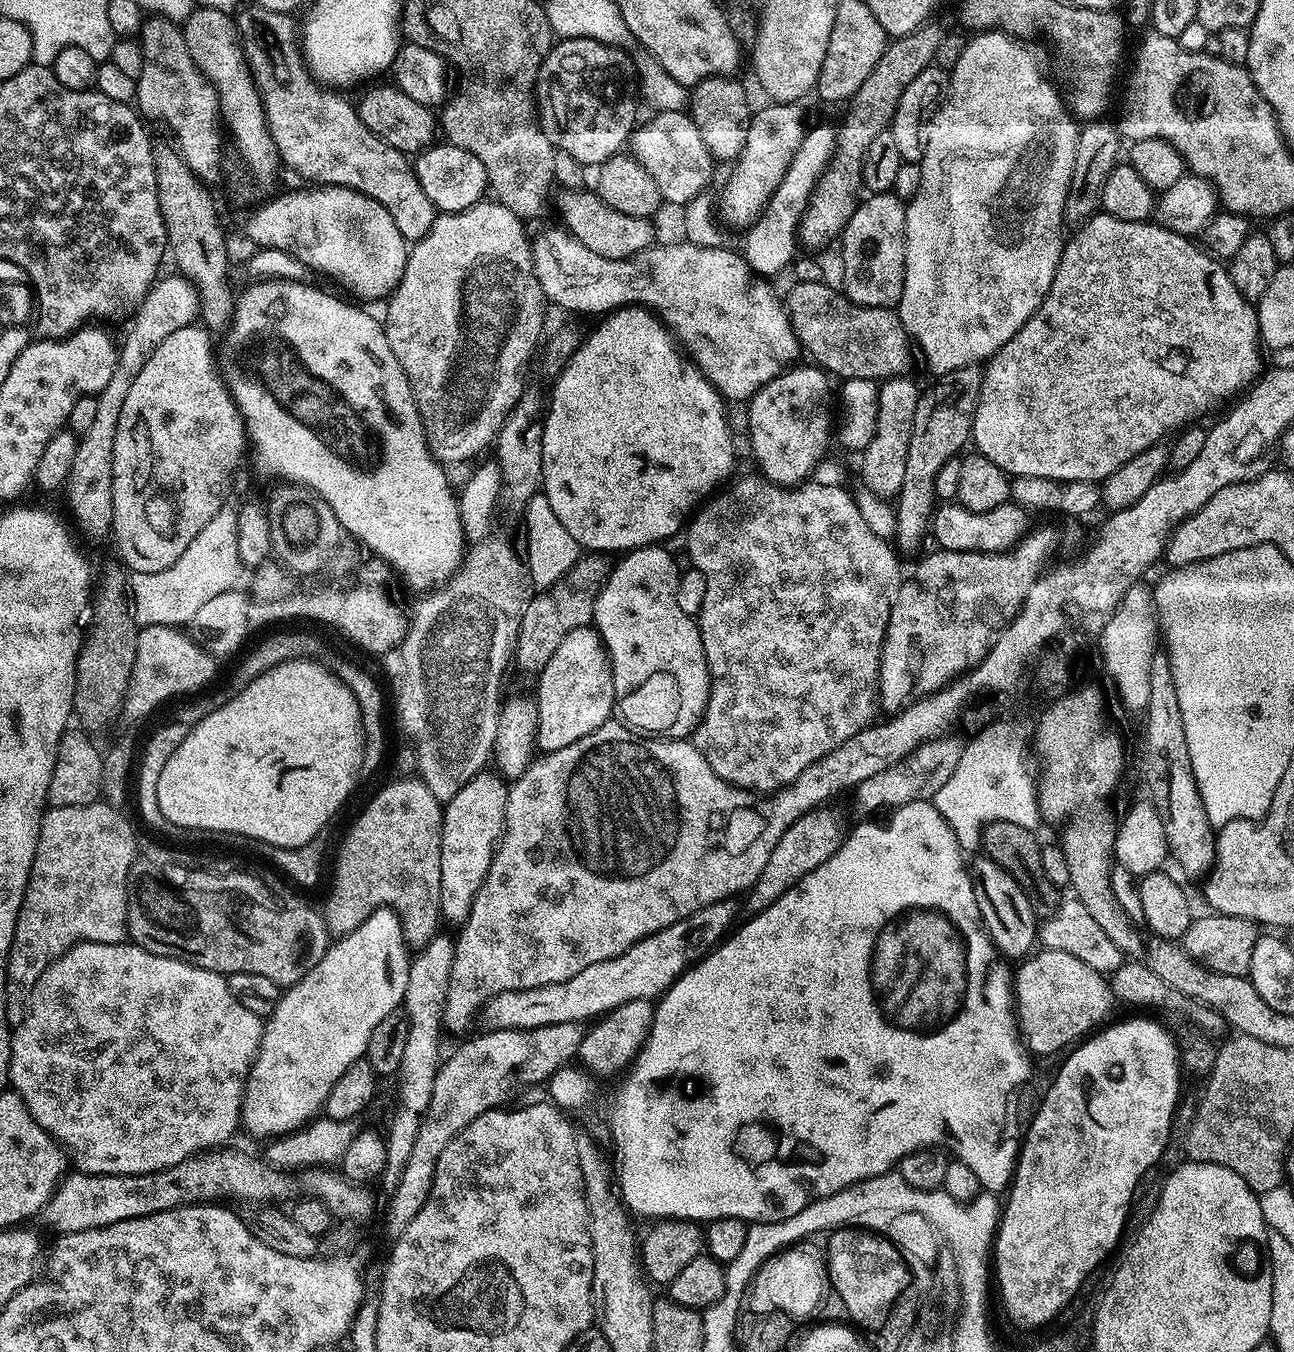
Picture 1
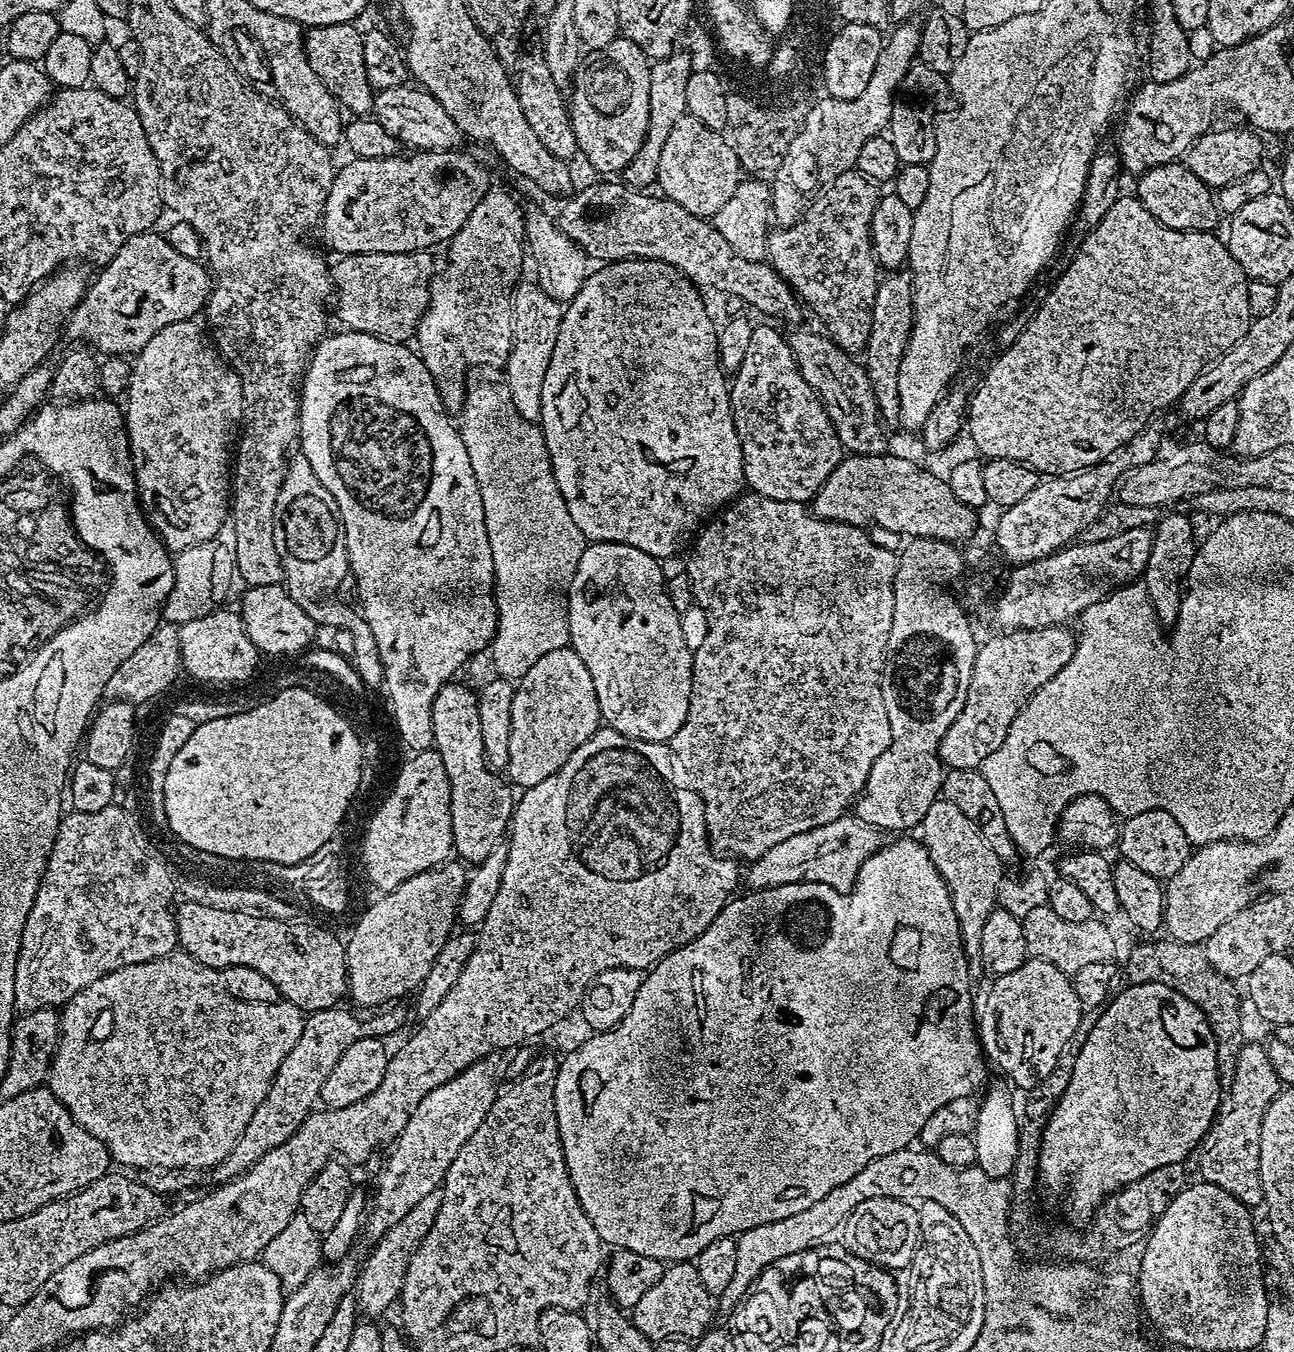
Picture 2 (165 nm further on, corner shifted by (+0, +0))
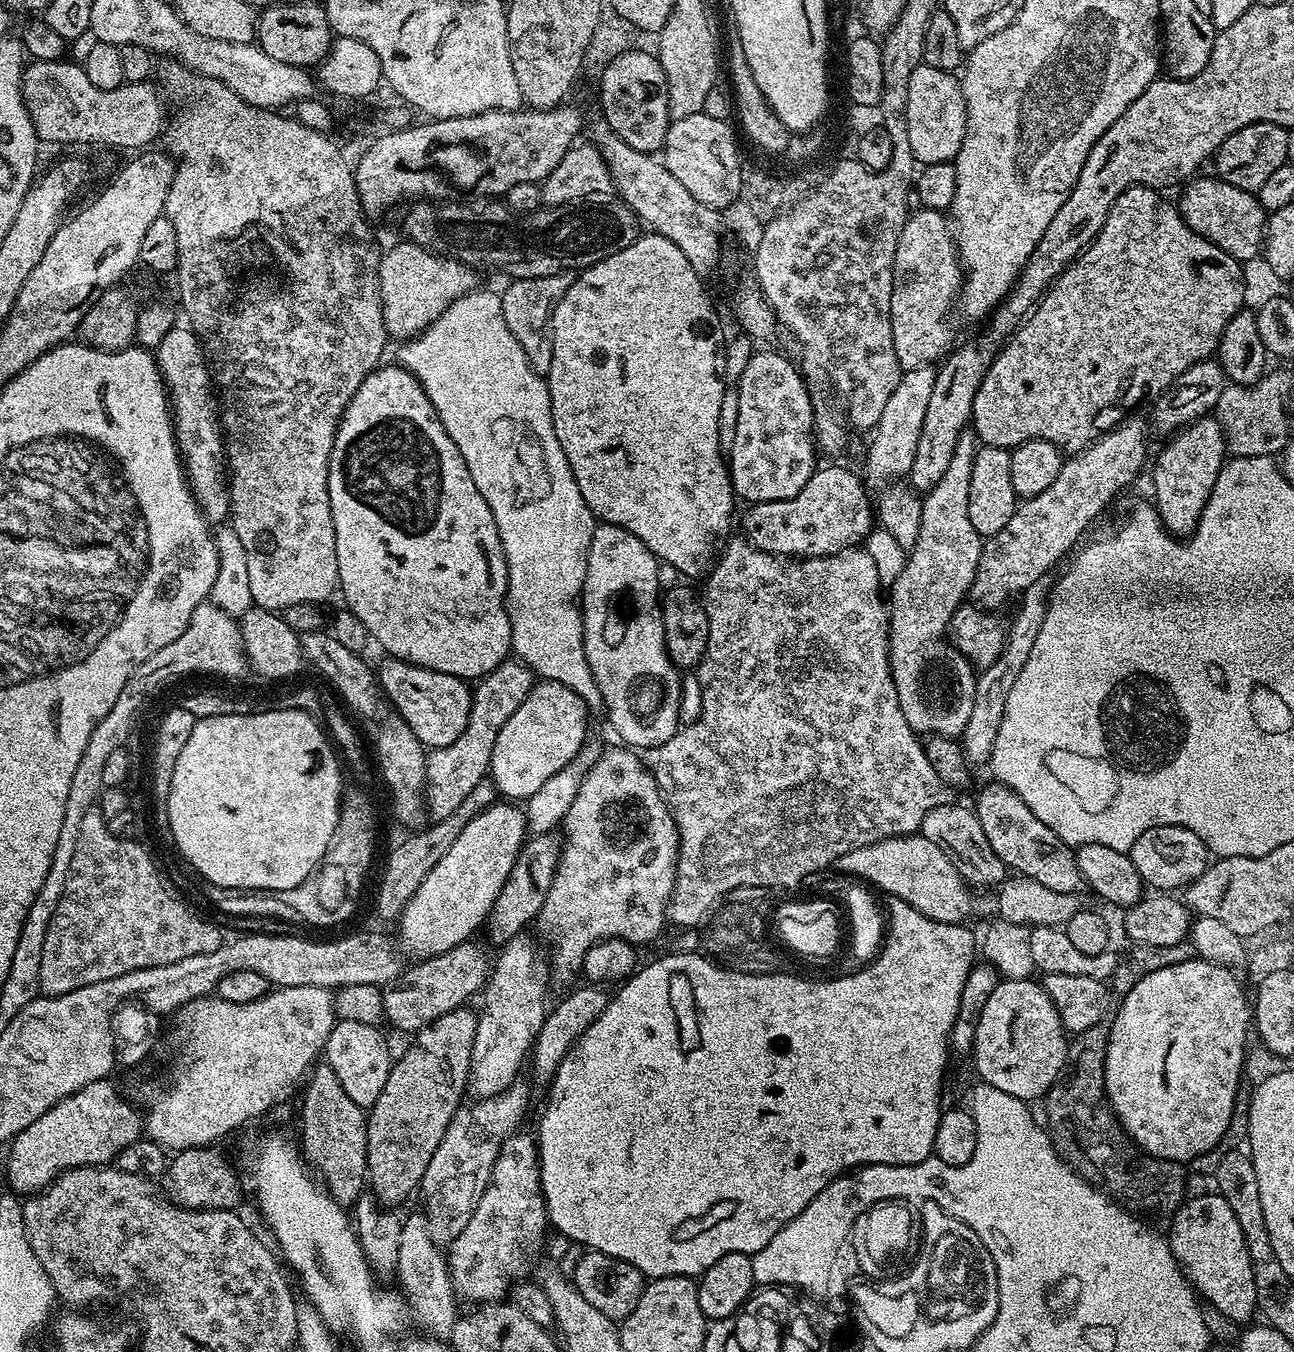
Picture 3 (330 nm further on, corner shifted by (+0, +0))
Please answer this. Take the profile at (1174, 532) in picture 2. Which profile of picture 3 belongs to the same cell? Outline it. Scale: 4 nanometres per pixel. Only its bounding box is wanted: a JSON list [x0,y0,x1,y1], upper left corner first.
[1152,418,1226,538]

